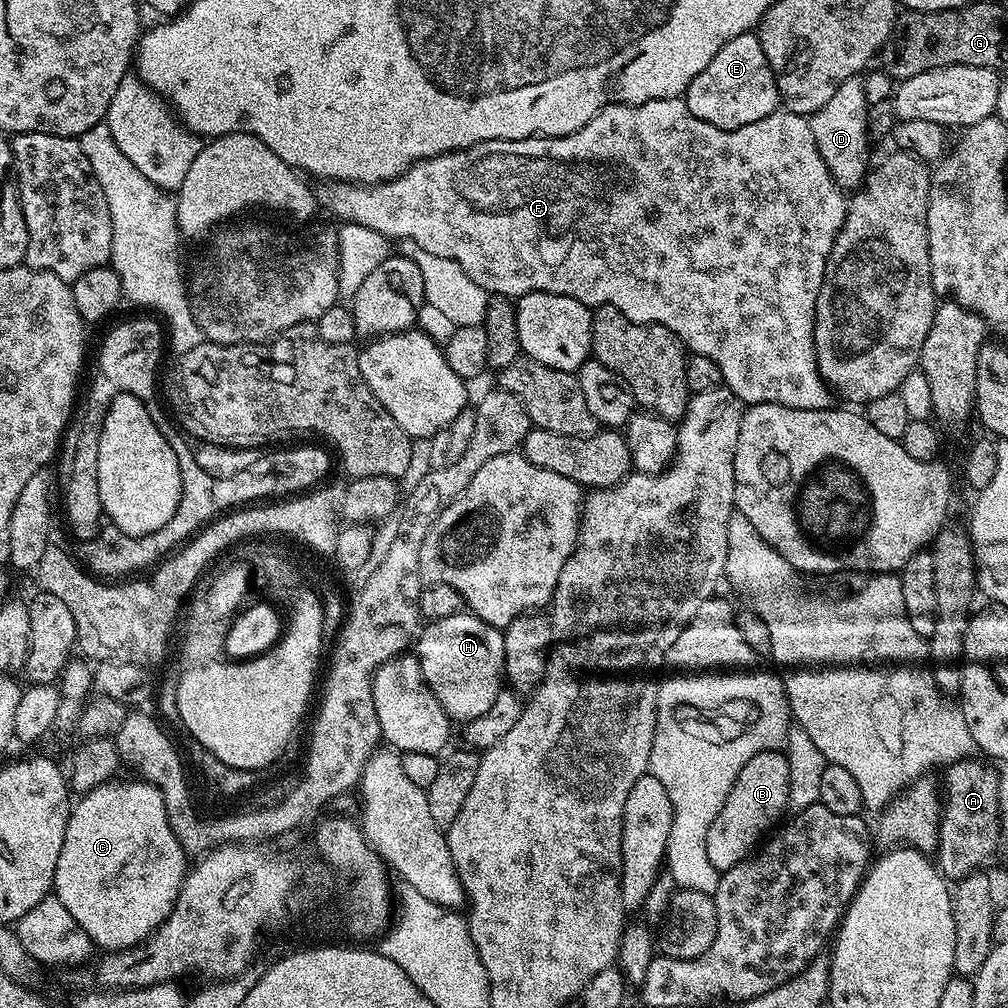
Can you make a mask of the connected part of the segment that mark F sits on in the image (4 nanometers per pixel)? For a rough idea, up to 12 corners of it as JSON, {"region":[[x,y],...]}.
{"region":[[679,96],[486,140],[341,221],[612,304],[829,407],[849,201],[809,117]]}

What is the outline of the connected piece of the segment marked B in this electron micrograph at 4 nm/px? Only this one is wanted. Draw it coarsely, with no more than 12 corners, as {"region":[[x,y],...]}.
{"region":[[785,753],[754,754],[706,830],[722,874],[789,811]]}

